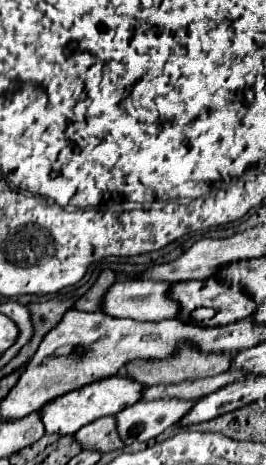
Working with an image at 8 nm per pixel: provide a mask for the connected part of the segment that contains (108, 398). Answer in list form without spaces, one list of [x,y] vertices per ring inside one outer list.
[[[113,375],[109,379],[95,381],[91,385],[85,385],[81,389],[77,389],[77,391],[71,391],[63,397],[57,397],[55,401],[51,401],[43,407],[41,419],[45,423],[45,431],[47,433],[59,433],[59,435],[73,435],[83,425],[87,425],[87,423],[91,423],[99,417],[105,417],[105,415],[115,415],[115,413],[123,411],[125,407],[141,401],[143,389],[145,389],[145,385],[135,381],[135,379]]]

